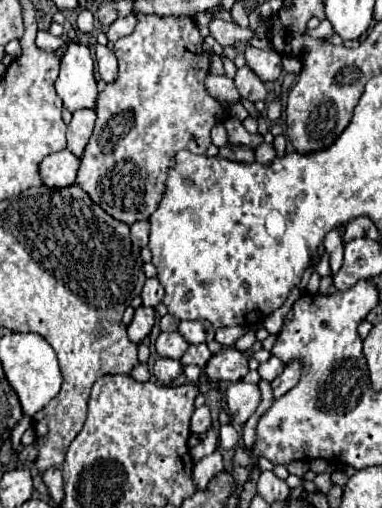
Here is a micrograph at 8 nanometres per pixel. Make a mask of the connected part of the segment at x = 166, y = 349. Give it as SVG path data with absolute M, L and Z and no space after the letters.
M161 332L155 342L155 348L157 348L157 354L163 358L181 360L185 350L189 348L189 342L179 332Z

